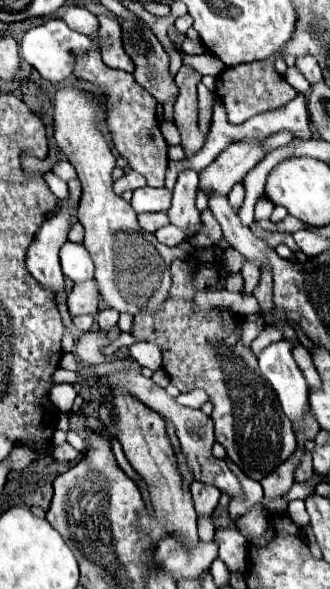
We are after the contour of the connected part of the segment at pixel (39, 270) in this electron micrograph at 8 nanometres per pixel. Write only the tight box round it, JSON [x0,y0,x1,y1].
[26,181,80,293]

